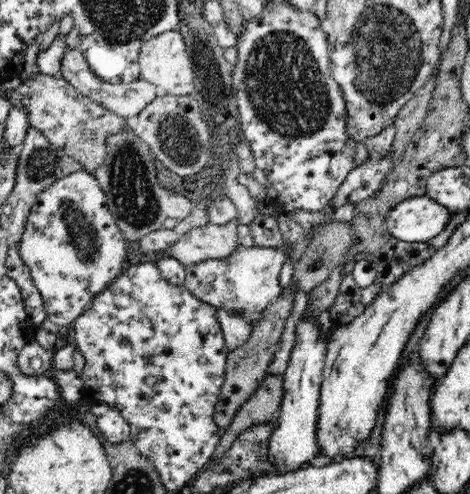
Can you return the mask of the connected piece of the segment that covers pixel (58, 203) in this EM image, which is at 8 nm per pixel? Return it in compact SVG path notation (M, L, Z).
M84 170L66 175L36 195L17 247L42 296L47 318L56 323L65 336L73 321L91 306L94 298L122 275L130 250L130 244L108 210L106 194L95 174Z

